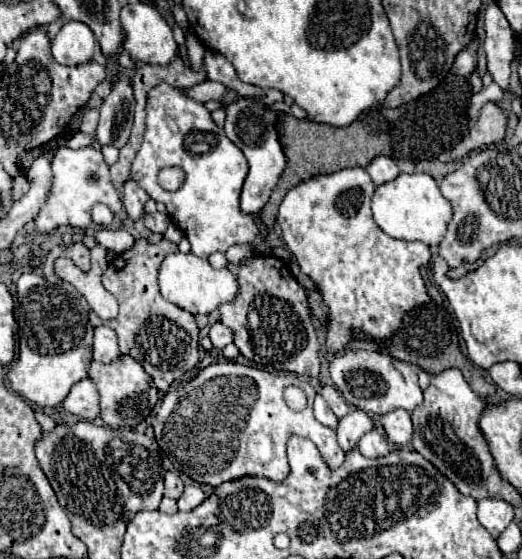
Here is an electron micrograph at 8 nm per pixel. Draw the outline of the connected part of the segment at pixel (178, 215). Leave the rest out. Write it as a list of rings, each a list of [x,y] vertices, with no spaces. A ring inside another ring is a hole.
[[[160,82],[148,92],[146,132],[132,160],[130,178],[136,180],[152,200],[166,206],[172,222],[188,236],[194,256],[208,258],[212,252],[226,252],[234,244],[250,244],[258,236],[252,216],[242,214],[238,206],[246,174],[246,156],[226,132],[214,124],[204,104],[188,98],[182,90],[166,82]],[[170,166],[180,166],[186,172],[186,182],[176,192],[168,192],[158,184],[158,172]]]

